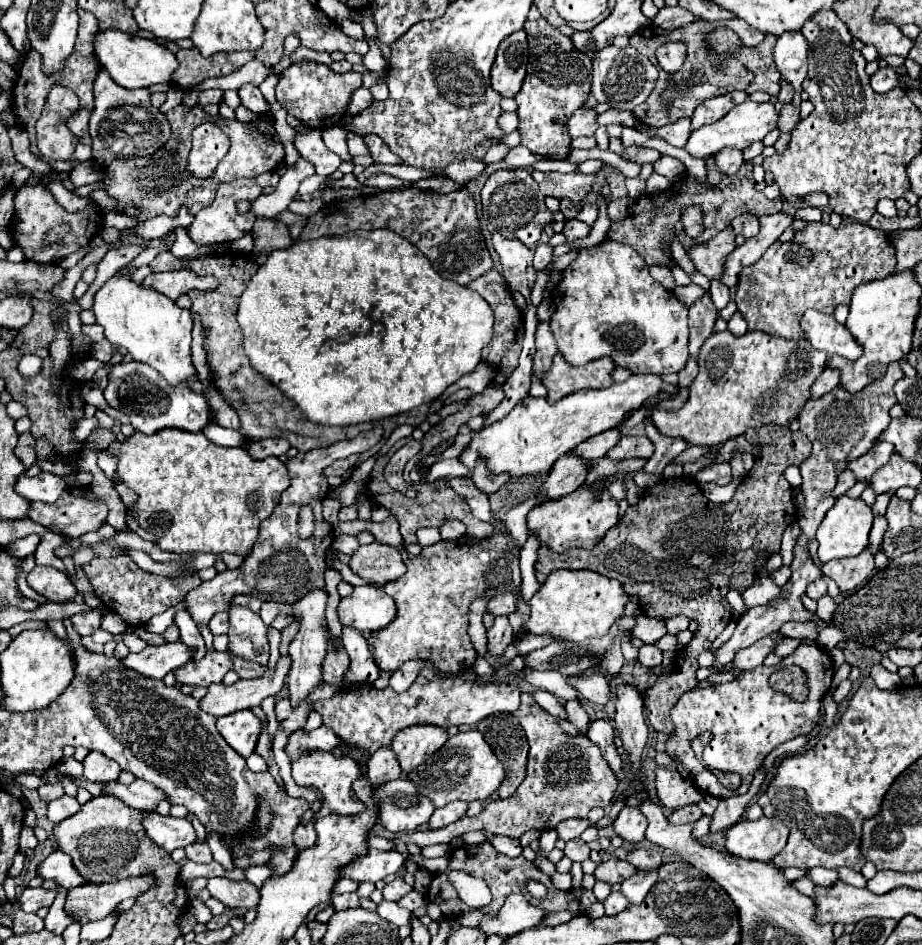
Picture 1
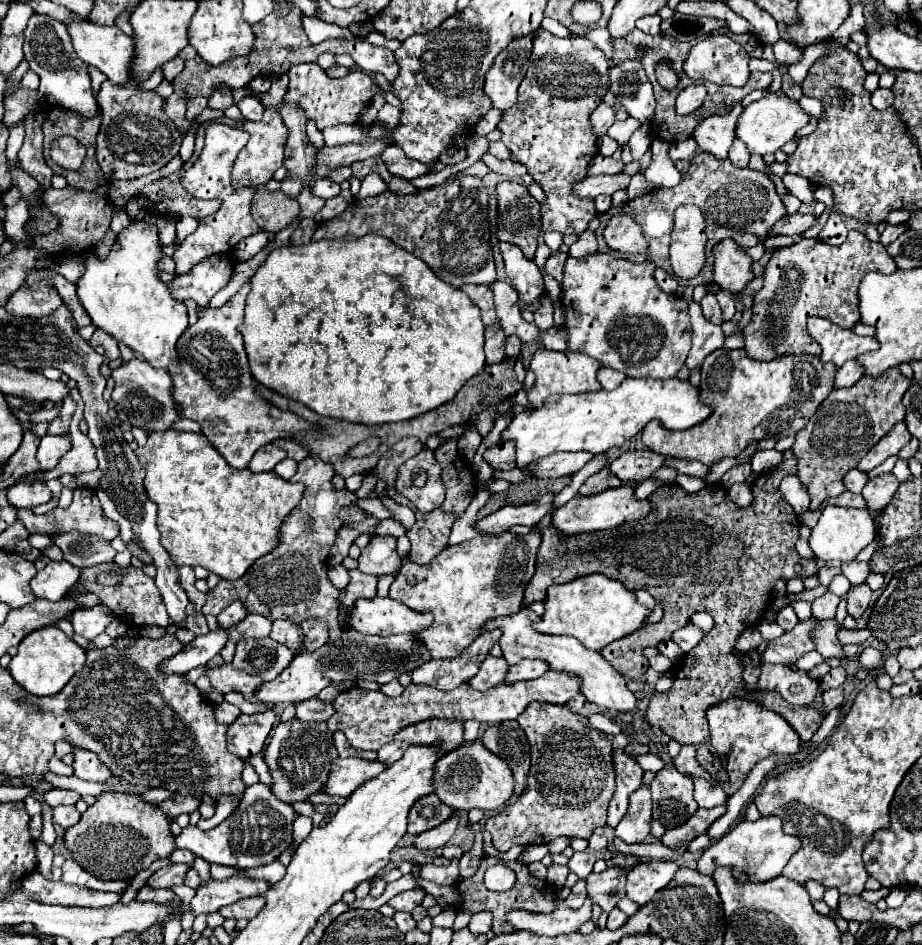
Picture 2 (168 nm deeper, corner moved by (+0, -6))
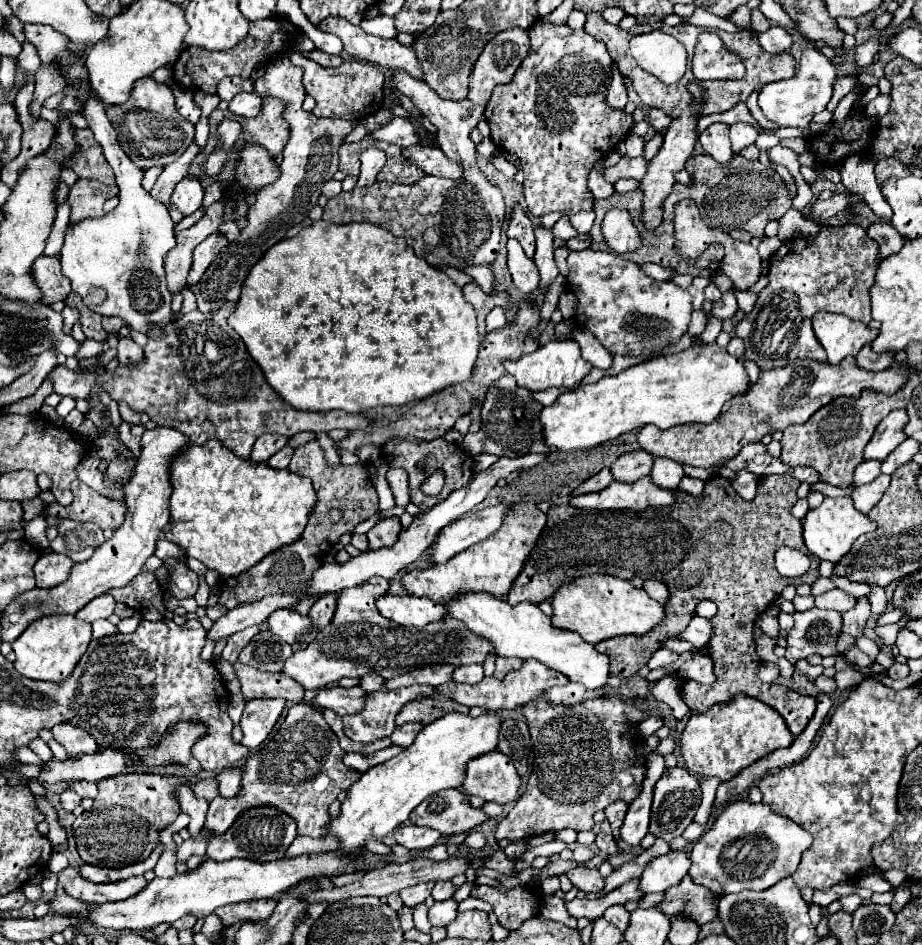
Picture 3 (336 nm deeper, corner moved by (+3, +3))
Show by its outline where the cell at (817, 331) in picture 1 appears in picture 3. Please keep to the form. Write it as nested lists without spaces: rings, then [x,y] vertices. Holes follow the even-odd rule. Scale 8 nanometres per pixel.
[[[817,312],[813,316],[813,330],[829,356],[829,364],[841,364],[843,358],[857,356],[859,350],[879,334],[861,322],[831,312]]]

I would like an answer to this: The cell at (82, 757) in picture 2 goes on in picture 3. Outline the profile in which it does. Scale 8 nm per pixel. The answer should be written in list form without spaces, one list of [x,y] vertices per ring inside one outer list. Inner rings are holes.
[[[57,724],[51,728],[51,732],[53,732],[53,738],[67,750],[69,756],[79,756],[83,752],[95,752],[95,748],[99,748],[93,736],[83,732],[83,728],[79,726]]]

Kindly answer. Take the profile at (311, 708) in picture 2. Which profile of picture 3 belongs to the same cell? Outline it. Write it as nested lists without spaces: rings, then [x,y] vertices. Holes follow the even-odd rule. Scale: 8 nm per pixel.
[[[353,686],[349,690],[345,688],[333,688],[333,690],[321,690],[313,702],[323,706],[323,708],[331,708],[333,712],[337,712],[339,716],[347,716],[347,714],[357,714],[363,710],[367,700],[367,692],[361,686]]]

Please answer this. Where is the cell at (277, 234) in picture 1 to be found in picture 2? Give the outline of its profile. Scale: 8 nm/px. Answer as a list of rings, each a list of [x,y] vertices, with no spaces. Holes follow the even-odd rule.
[[[260,189],[254,197],[252,215],[262,231],[278,233],[300,215],[300,205],[296,199],[284,195],[282,191],[270,193],[266,189]]]

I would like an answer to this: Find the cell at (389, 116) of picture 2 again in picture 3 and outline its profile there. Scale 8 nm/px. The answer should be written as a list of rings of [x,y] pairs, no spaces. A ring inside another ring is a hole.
[[[397,116],[369,136],[375,138],[375,140],[385,140],[385,142],[399,144],[401,148],[409,148],[409,146],[419,144],[419,134],[417,134],[413,122],[409,118],[397,118]]]

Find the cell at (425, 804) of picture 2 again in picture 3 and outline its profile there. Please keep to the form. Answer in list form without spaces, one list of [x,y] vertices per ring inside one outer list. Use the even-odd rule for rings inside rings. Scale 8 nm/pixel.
[[[459,790],[429,796],[411,812],[411,824],[439,830],[443,836],[471,832],[485,820],[489,820],[489,816],[483,810],[473,808],[469,798]]]

